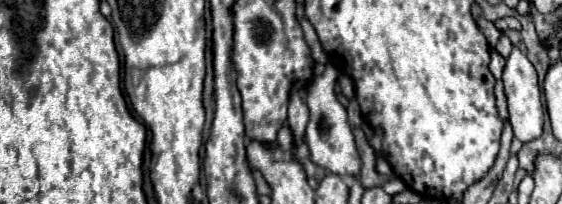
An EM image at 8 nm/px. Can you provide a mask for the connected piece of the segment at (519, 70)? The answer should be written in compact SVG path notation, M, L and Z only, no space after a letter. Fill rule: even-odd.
M512 47L512 53L506 59L502 83L504 83L504 93L508 99L508 113L510 113L510 125L514 129L514 137L518 137L522 143L538 139L542 135L542 123L544 123L538 75L536 75L534 65L528 61L528 57L518 47Z

